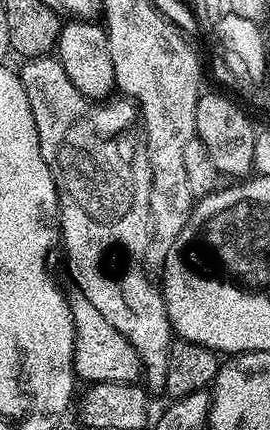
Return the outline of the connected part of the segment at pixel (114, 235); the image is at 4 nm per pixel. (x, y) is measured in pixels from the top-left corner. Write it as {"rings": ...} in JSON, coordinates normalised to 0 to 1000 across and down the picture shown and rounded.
{"rings":[[[159,128],[148,133],[115,133],[85,151],[96,153],[74,160],[74,177],[89,193],[89,212],[104,212],[119,267],[133,277],[133,305],[148,323],[148,360],[163,370],[163,379],[178,379],[178,398],[193,398],[193,416],[207,426],[215,493],[222,498],[222,551],[237,570],[244,560],[244,598],[259,605],[259,635],[274,642],[278,658],[289,660],[285,679],[300,688],[322,691],[341,705],[341,714],[356,714],[356,723],[370,723],[370,733],[385,733],[385,742],[400,751],[415,751],[415,760],[430,760],[430,770],[444,770],[444,779],[459,779],[459,788],[474,788],[474,798],[489,798],[489,807],[504,807],[504,826],[519,826],[519,835],[526,837],[526,877],[533,879],[537,902],[559,916],[596,916],[615,902],[630,800],[652,788],[652,777],[630,763],[622,723],[600,693],[596,670],[574,656],[567,663],[541,647],[548,642],[548,628],[537,619],[541,586],[556,572],[559,553],[556,456],[563,453],[563,388],[548,370],[541,312],[526,298],[511,247],[478,230],[448,230],[452,235],[422,235],[426,230],[344,235],[333,226],[296,221],[296,212],[281,212],[281,202],[267,202],[267,184],[252,184],[252,165],[237,165],[237,156],[215,142],[211,130]]]}

